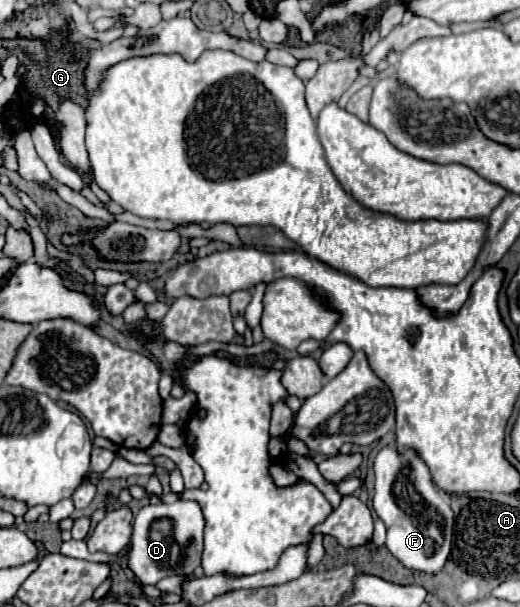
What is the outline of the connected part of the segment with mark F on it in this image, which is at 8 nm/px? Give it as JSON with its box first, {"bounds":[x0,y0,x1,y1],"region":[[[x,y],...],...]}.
{"bounds":[373,448,455,574],"region":[[[383,448],[377,454],[373,508],[387,526],[385,546],[405,568],[435,574],[445,566],[451,554],[455,526],[449,494],[433,484],[429,468],[413,450],[399,454],[395,448]]]}

